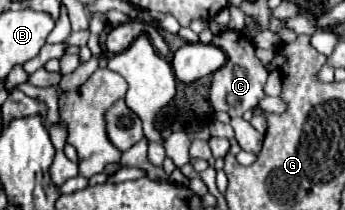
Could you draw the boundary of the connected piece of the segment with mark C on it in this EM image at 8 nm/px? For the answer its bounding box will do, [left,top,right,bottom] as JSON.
[209,30,267,118]

